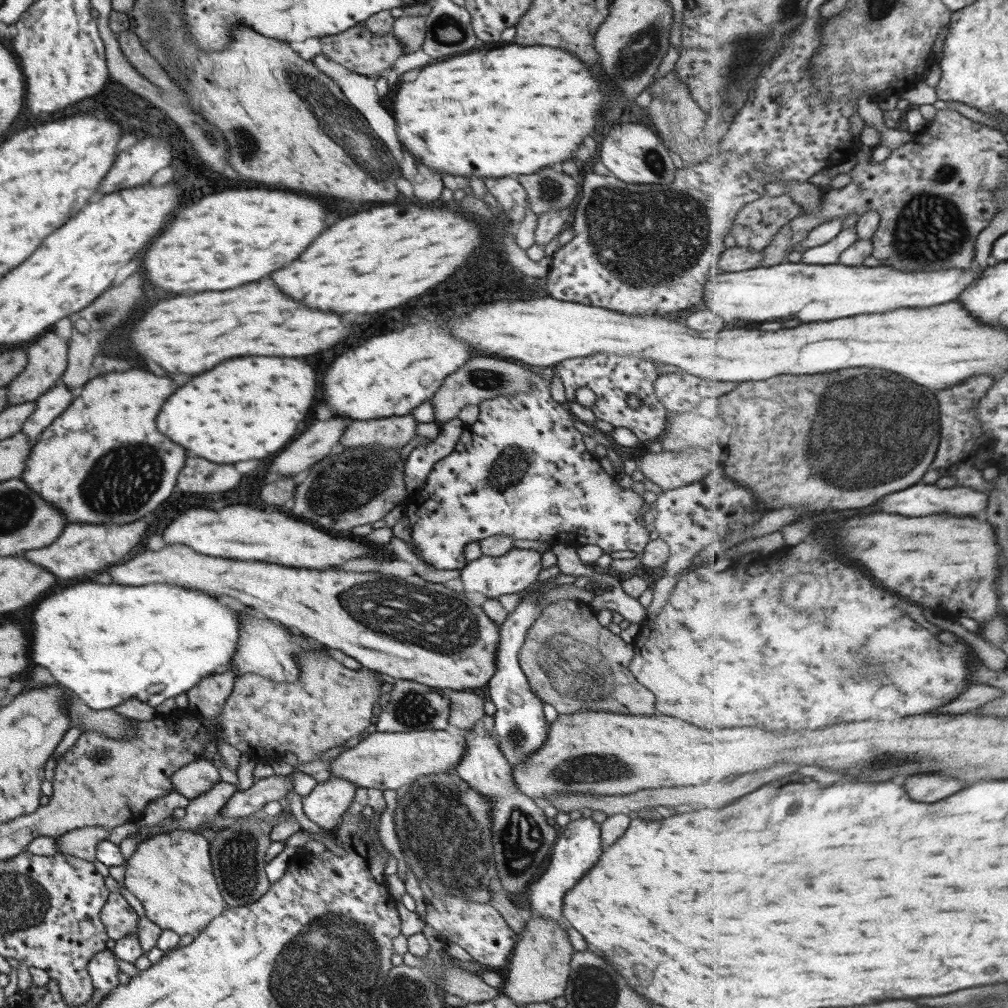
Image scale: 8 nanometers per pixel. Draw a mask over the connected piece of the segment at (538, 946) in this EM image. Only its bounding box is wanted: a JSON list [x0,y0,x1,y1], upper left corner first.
[500,915,574,1006]

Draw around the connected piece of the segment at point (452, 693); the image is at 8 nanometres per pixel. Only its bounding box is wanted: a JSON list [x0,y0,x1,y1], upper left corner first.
[446,690,484,730]

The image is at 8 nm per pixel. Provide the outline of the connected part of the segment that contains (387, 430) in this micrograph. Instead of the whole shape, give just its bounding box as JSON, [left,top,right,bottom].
[340,411,418,448]

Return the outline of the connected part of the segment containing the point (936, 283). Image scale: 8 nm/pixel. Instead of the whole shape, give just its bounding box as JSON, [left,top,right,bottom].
[702,262,980,328]

